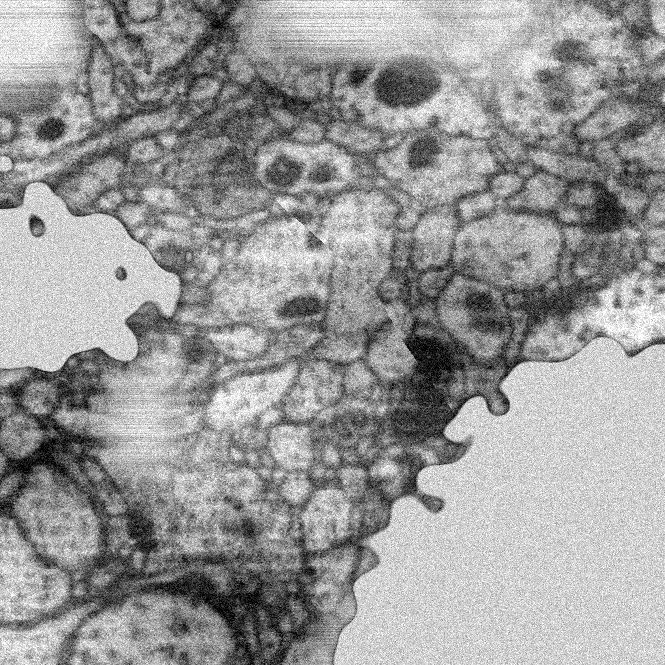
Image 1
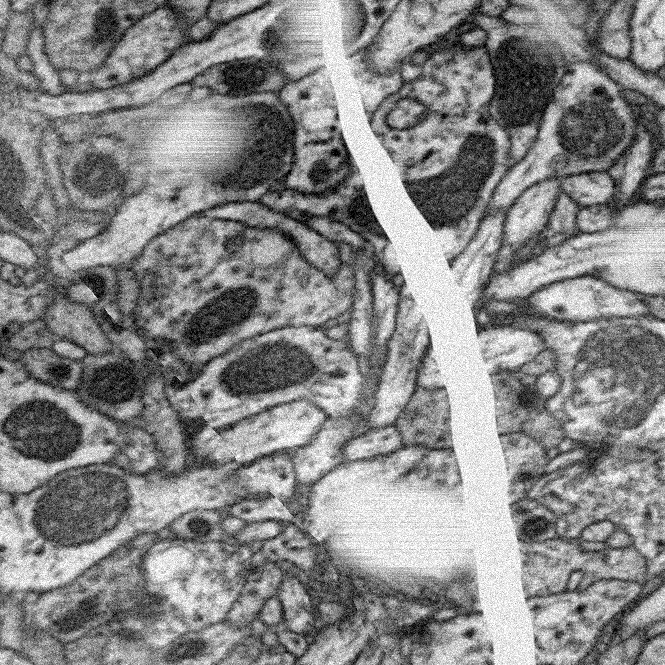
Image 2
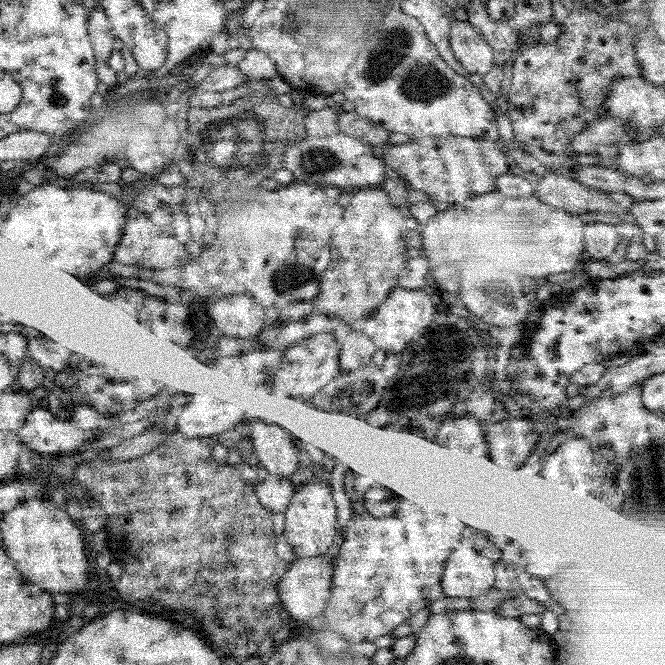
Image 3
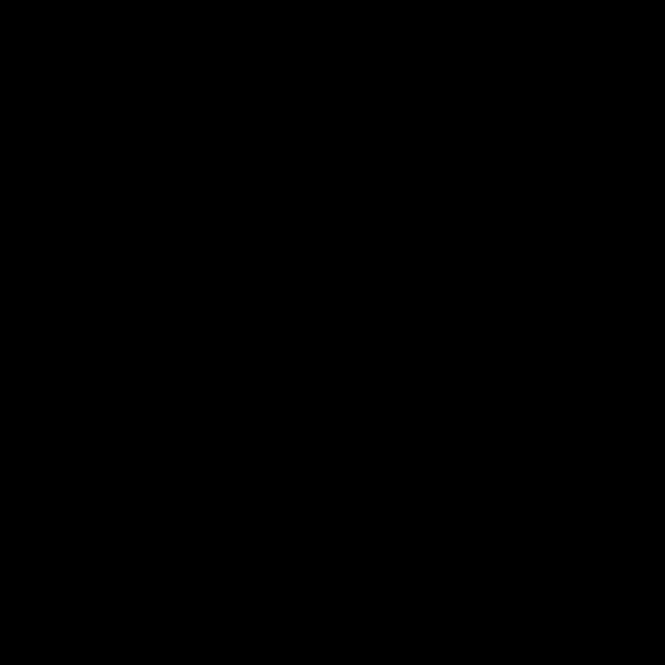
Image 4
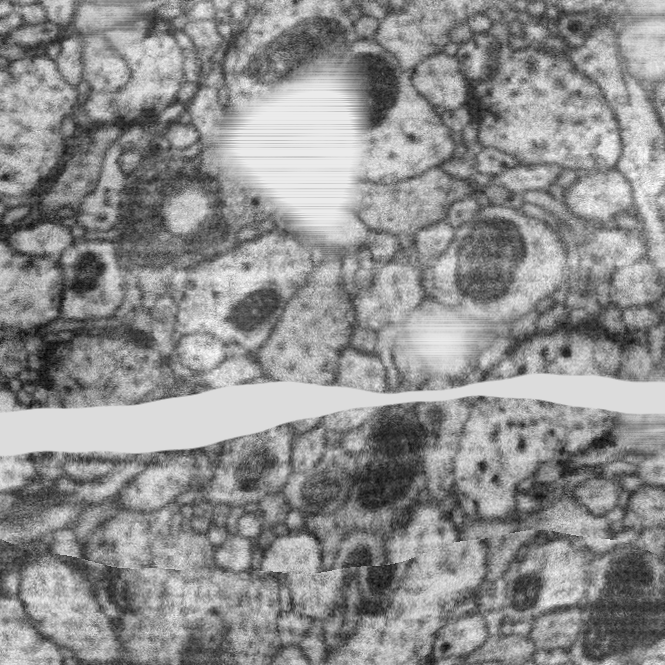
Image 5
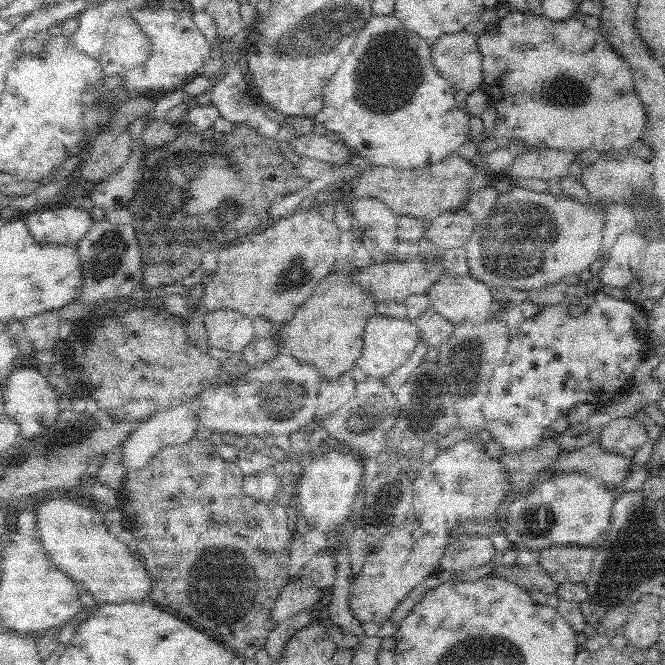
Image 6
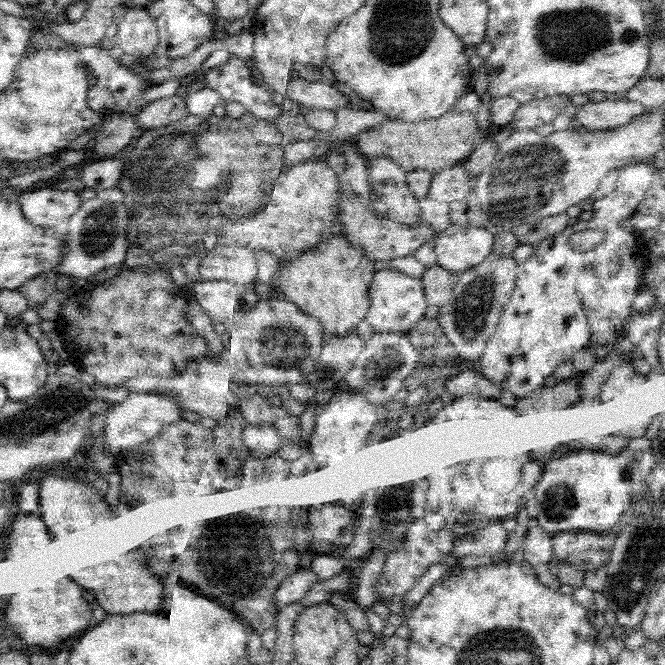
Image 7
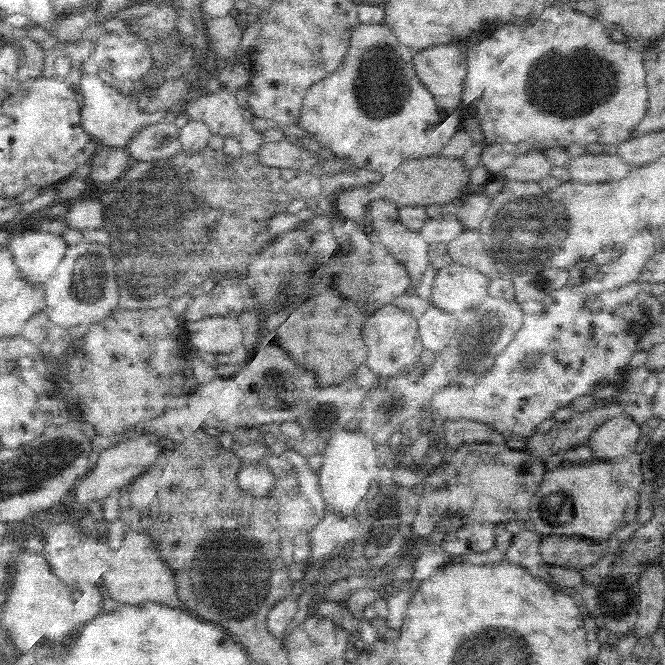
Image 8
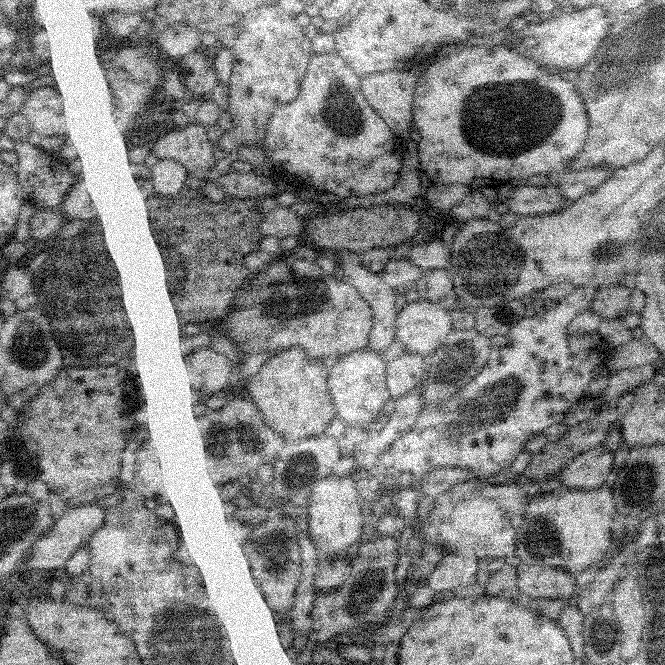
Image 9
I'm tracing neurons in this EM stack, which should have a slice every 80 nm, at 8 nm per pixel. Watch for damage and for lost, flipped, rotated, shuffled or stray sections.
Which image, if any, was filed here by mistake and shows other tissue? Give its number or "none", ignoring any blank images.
2

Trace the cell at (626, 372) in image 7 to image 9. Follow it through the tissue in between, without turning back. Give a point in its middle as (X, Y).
(591, 469)

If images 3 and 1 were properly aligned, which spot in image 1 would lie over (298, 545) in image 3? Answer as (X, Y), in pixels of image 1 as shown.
(314, 540)

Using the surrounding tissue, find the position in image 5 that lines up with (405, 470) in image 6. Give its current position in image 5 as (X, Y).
(372, 550)

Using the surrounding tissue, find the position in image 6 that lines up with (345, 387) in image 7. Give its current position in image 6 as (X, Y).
(338, 438)

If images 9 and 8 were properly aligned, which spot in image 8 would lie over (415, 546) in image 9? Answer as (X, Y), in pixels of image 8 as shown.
(430, 506)

